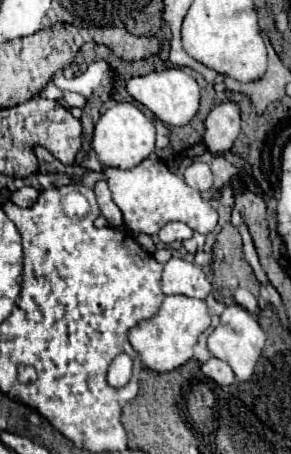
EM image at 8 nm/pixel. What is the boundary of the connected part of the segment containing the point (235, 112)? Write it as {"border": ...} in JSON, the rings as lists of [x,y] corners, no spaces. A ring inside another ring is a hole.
{"border":[[[234,102],[218,104],[206,118],[204,144],[212,156],[228,152],[240,134],[240,110]]]}

